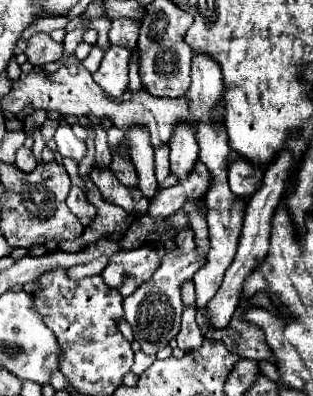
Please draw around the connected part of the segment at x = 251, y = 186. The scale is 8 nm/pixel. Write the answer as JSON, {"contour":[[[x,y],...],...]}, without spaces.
{"contour":[[[245,159],[233,161],[229,167],[229,189],[237,197],[249,197],[263,185],[263,169],[255,169]]]}

